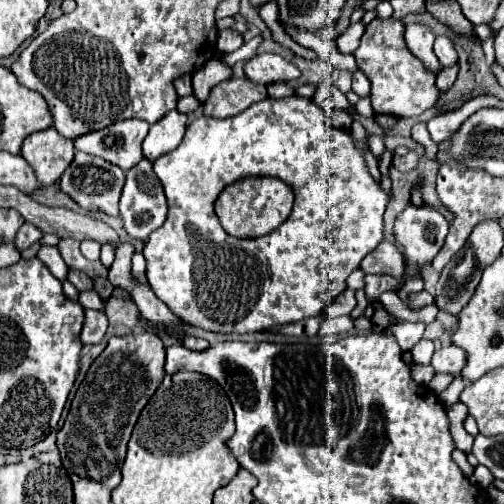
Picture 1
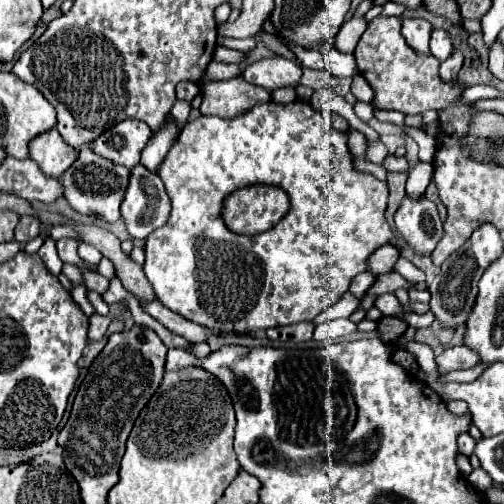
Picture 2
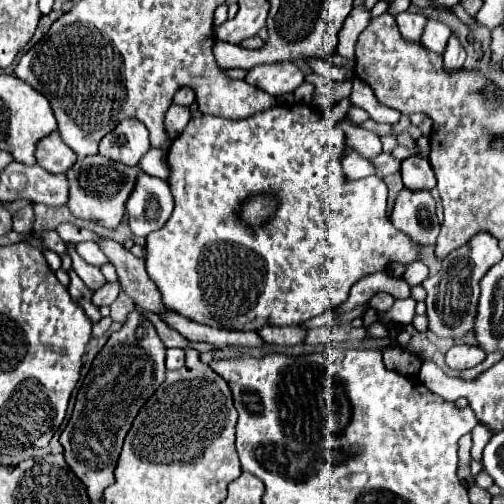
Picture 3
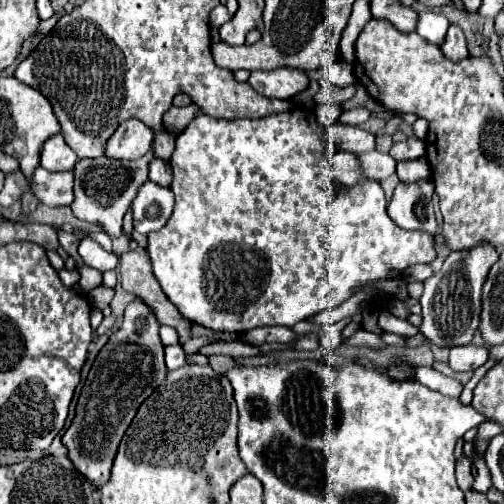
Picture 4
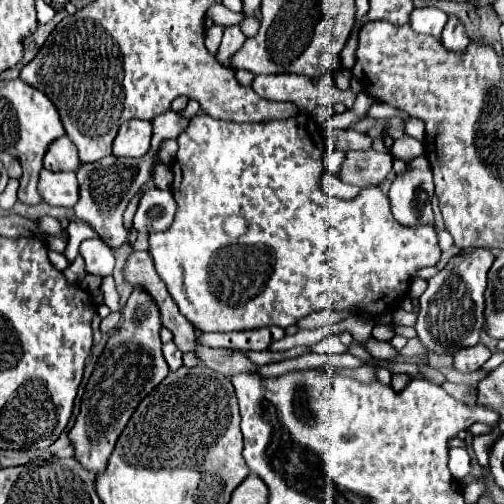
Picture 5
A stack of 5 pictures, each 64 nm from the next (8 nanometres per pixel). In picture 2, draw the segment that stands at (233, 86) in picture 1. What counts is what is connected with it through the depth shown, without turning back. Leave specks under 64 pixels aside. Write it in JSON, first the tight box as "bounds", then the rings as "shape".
{"bounds":[202,78,270,118],"shape":[[[244,78],[234,80],[220,80],[220,82],[206,82],[202,100],[202,114],[218,116],[218,118],[232,118],[244,114],[252,106],[270,100],[270,92],[266,88],[254,86]]]}

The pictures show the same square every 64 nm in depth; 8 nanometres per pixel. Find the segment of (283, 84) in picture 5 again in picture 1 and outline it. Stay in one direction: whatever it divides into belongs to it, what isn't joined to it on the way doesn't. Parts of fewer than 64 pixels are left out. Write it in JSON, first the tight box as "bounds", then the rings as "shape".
{"bounds":[244,54,300,84],"shape":[[[258,54],[244,64],[246,76],[256,84],[286,82],[300,76],[300,70],[278,54]]]}

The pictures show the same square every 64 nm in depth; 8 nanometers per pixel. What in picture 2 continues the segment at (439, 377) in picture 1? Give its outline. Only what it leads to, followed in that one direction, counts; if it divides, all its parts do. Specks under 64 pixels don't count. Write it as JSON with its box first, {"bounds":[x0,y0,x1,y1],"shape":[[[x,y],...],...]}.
{"bounds":[440,364,486,383],"shape":[[[482,364],[476,365],[473,368],[453,371],[440,376],[440,381],[442,383],[459,382],[459,383],[470,383],[476,380],[478,376],[486,369],[486,366]]]}

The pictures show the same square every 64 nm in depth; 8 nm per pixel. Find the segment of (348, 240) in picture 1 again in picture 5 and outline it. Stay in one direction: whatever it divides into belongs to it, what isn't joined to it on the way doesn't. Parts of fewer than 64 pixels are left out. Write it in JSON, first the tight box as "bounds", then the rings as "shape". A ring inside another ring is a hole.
{"bounds":[150,113,440,332],"shape":[[[299,113],[284,120],[268,120],[268,122],[224,122],[208,114],[196,114],[190,120],[188,128],[176,138],[176,142],[178,142],[178,154],[172,164],[174,182],[170,190],[176,198],[178,208],[176,208],[174,222],[168,230],[150,234],[150,256],[154,260],[158,276],[166,284],[180,312],[186,316],[190,324],[194,324],[202,332],[254,330],[254,328],[264,328],[264,326],[288,328],[290,324],[296,324],[304,316],[312,312],[320,312],[320,310],[356,310],[356,312],[364,312],[370,316],[378,316],[386,310],[398,308],[396,300],[400,302],[406,296],[412,274],[418,268],[434,266],[440,258],[440,248],[438,248],[434,226],[406,228],[398,224],[390,212],[388,196],[382,194],[378,186],[362,188],[358,196],[354,196],[354,200],[336,200],[324,192],[322,178],[326,174],[326,168],[324,168],[326,148],[319,126],[306,114]],[[230,216],[242,216],[248,224],[248,230],[238,238],[232,238],[224,232],[224,220]]]}

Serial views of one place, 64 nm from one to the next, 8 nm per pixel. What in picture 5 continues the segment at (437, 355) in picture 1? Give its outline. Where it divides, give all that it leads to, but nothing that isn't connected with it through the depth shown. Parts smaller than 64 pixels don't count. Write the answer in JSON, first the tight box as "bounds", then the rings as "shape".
{"bounds":[454,344,492,372],"shape":[[[476,344],[470,348],[460,348],[454,352],[454,368],[458,372],[472,372],[480,370],[480,366],[492,356],[492,352],[484,344]]]}

